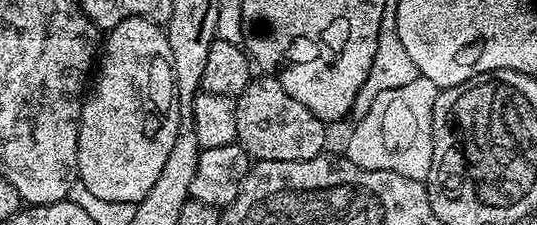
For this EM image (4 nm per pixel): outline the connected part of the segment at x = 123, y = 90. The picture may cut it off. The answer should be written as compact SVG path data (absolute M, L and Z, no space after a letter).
M143 16L127 18L106 33L107 45L102 45L101 55L97 60L97 75L94 77L95 89L90 89L89 95L83 101L83 113L79 119L79 180L97 198L105 198L105 202L129 202L136 205L153 190L153 182L161 178L161 170L165 170L165 162L173 151L173 142L177 142L179 133L179 101L175 94L175 75L171 69L171 51L167 41L166 31L154 20L147 20Z

